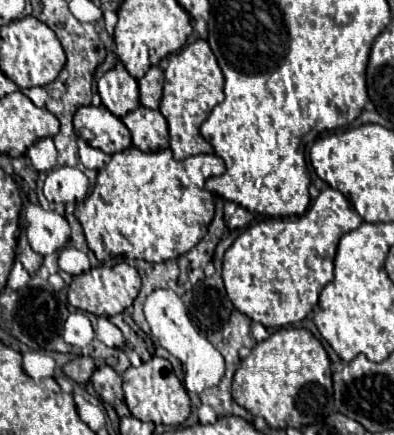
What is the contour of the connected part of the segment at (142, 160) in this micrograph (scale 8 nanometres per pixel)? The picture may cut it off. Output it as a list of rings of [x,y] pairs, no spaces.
[[[131,146],[123,152],[113,154],[109,164],[99,170],[93,192],[85,198],[87,202],[83,200],[75,208],[75,216],[81,222],[87,244],[99,262],[107,262],[119,256],[145,260],[145,262],[165,262],[171,258],[179,258],[205,236],[207,226],[213,220],[215,204],[213,204],[213,194],[205,192],[203,184],[207,178],[223,172],[225,172],[225,164],[215,154],[197,154],[185,160],[175,160],[169,148],[163,152],[147,154]]]

